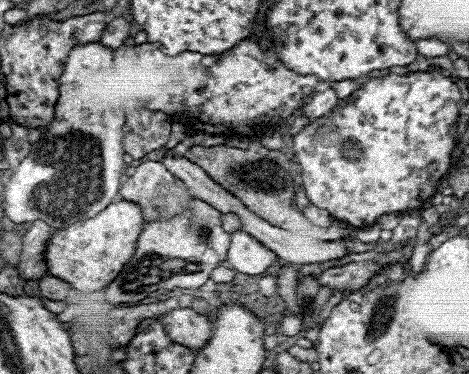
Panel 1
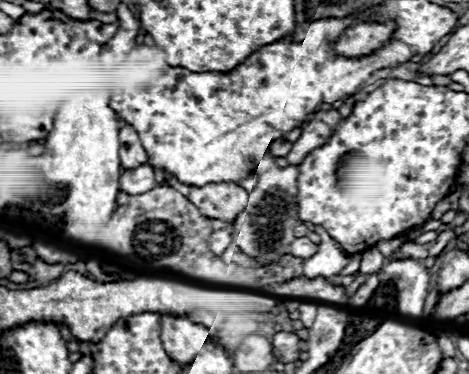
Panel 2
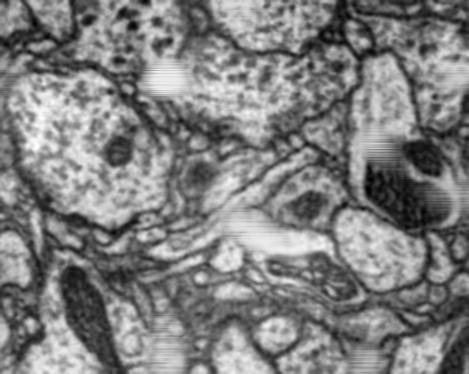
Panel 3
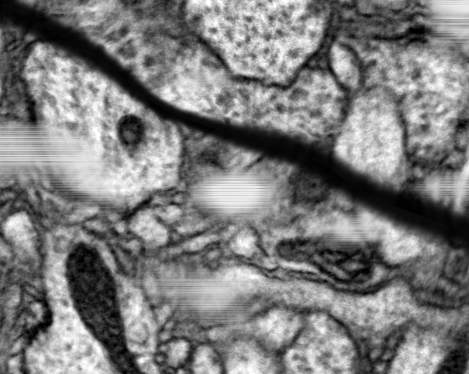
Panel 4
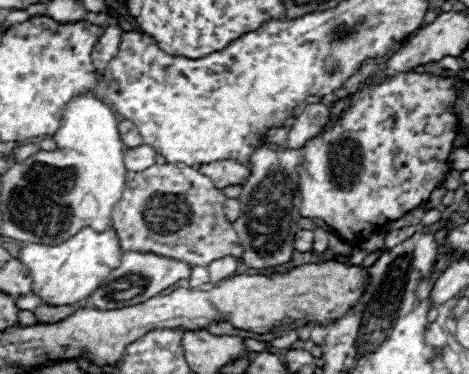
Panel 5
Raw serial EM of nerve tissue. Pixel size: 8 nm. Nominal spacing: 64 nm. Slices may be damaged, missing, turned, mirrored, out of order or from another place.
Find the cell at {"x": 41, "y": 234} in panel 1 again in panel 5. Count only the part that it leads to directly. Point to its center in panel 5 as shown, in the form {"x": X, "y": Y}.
{"x": 14, "y": 280}

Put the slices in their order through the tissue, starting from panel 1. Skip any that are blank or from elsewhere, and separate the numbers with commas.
1, 3, 4, 2, 5

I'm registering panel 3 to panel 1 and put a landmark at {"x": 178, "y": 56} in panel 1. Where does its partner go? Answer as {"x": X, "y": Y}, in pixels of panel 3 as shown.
{"x": 290, "y": 56}

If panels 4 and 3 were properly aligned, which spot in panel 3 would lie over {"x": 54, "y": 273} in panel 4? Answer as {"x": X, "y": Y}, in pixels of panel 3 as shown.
{"x": 46, "y": 288}

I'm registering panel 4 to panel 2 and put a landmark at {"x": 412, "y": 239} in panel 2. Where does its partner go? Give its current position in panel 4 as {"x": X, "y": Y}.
{"x": 64, "y": 200}

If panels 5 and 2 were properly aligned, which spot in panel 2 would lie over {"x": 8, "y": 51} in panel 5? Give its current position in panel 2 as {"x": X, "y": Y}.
{"x": 18, "y": 44}

